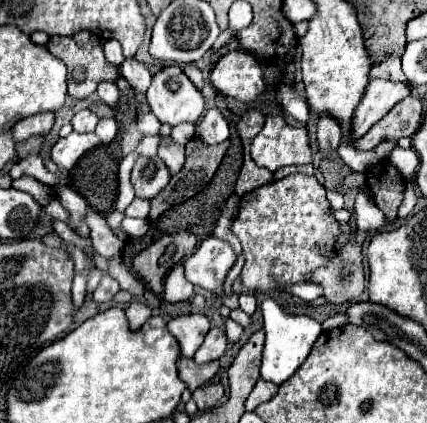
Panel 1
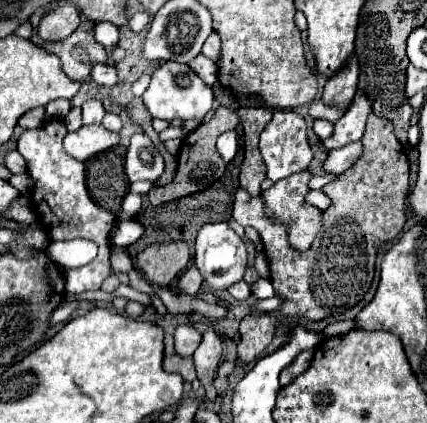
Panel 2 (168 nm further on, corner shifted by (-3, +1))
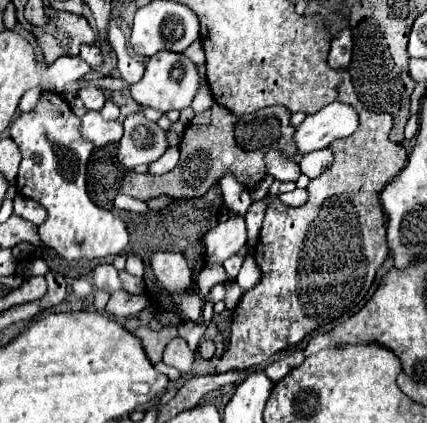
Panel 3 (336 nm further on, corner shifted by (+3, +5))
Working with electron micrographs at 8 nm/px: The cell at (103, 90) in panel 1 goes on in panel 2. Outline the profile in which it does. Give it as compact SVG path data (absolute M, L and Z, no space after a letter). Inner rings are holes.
M93 64L91 80L97 82L97 84L101 84L101 86L111 88L111 86L117 84L117 70L111 64Z

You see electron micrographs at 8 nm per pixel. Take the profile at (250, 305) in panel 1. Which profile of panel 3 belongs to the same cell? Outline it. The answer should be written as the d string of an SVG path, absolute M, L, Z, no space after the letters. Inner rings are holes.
M235 254L235 256L231 256L231 258L227 258L227 260L223 262L223 268L225 268L225 272L227 272L229 280L235 280L235 278L237 278L239 268L241 268L241 264L243 264L243 260L245 260L243 256Z

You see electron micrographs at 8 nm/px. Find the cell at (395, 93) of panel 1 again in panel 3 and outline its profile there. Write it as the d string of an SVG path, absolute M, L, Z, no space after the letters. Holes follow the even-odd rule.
M333 102L319 110L317 114L307 116L295 132L295 142L299 152L307 154L313 150L327 148L333 140L347 138L359 126L355 110L347 104Z

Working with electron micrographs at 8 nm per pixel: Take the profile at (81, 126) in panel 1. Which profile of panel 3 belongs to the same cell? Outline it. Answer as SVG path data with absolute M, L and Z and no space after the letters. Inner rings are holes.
M91 86L83 88L83 90L79 92L79 98L83 100L83 104L85 104L87 110L101 110L103 104L105 104L103 92L97 90L97 88L91 88Z

